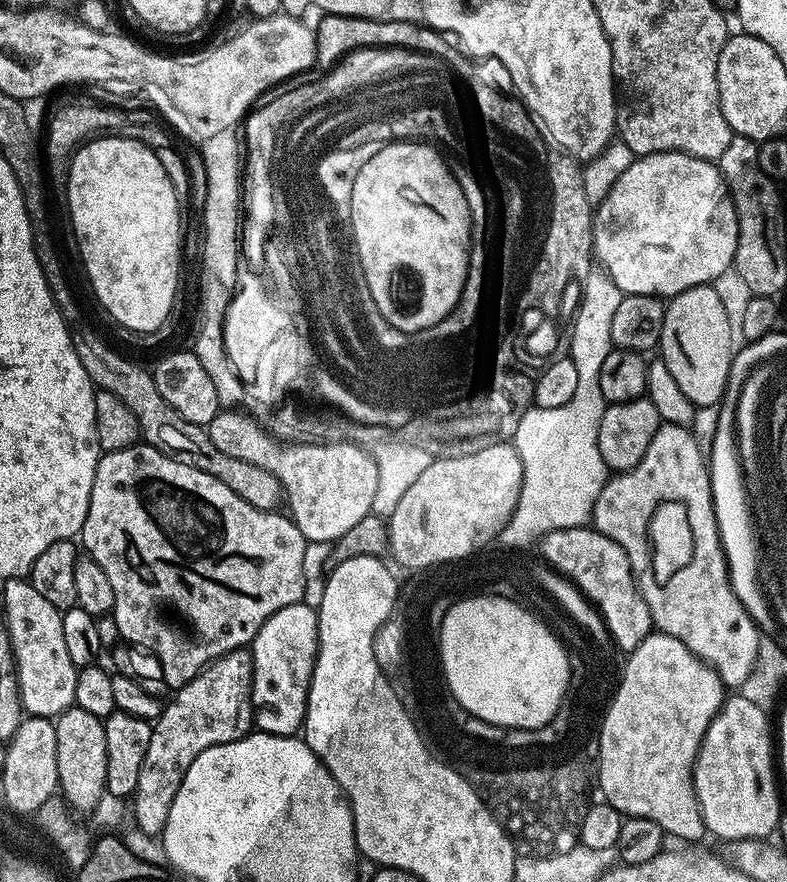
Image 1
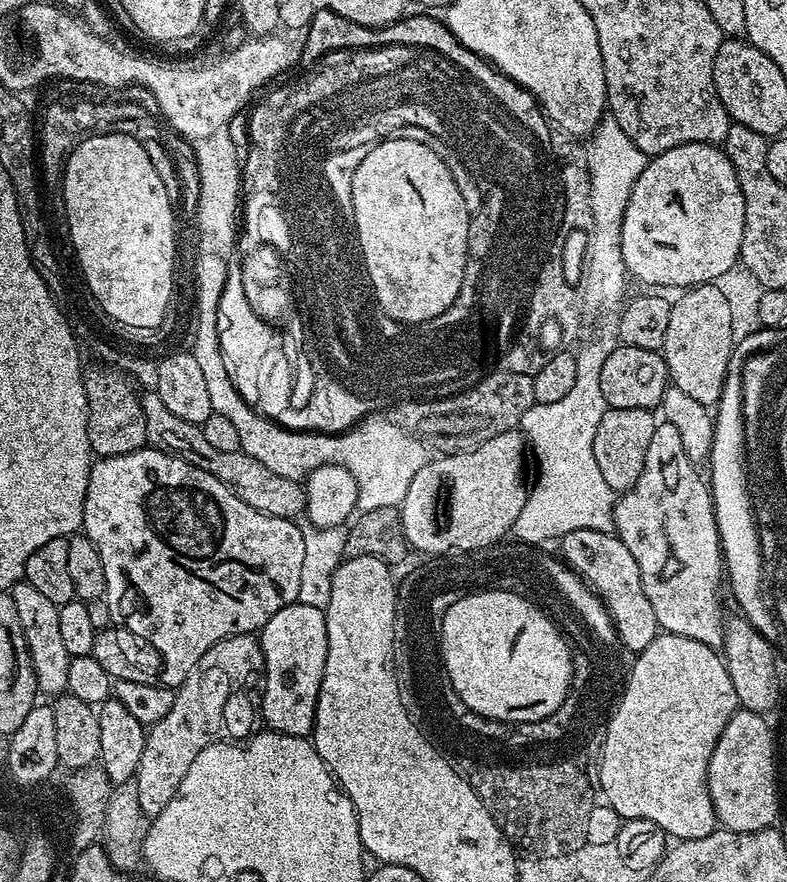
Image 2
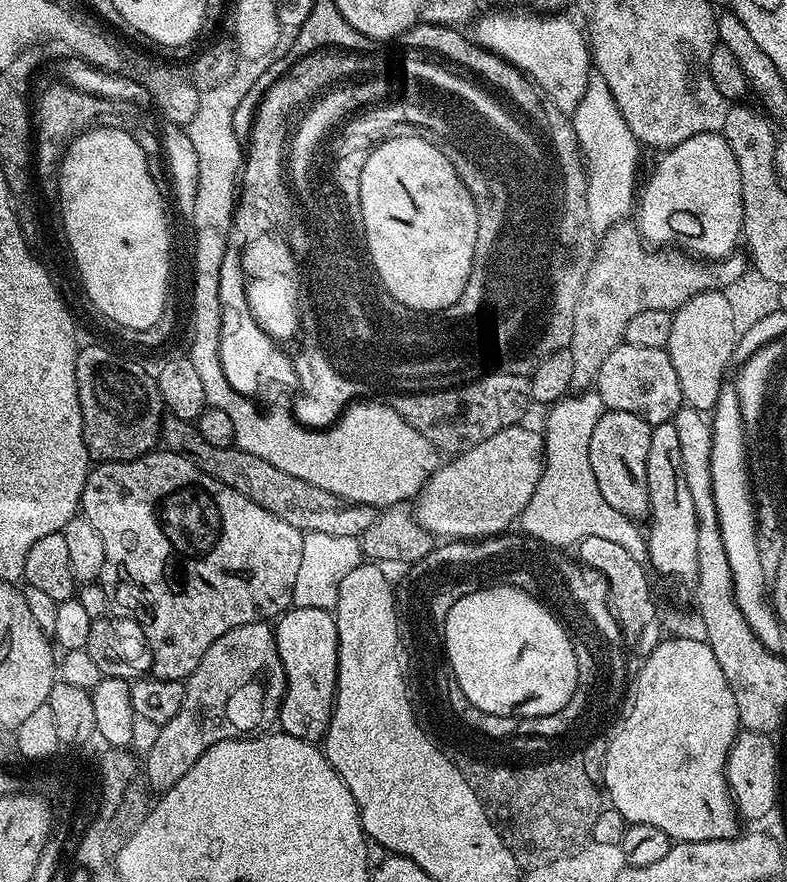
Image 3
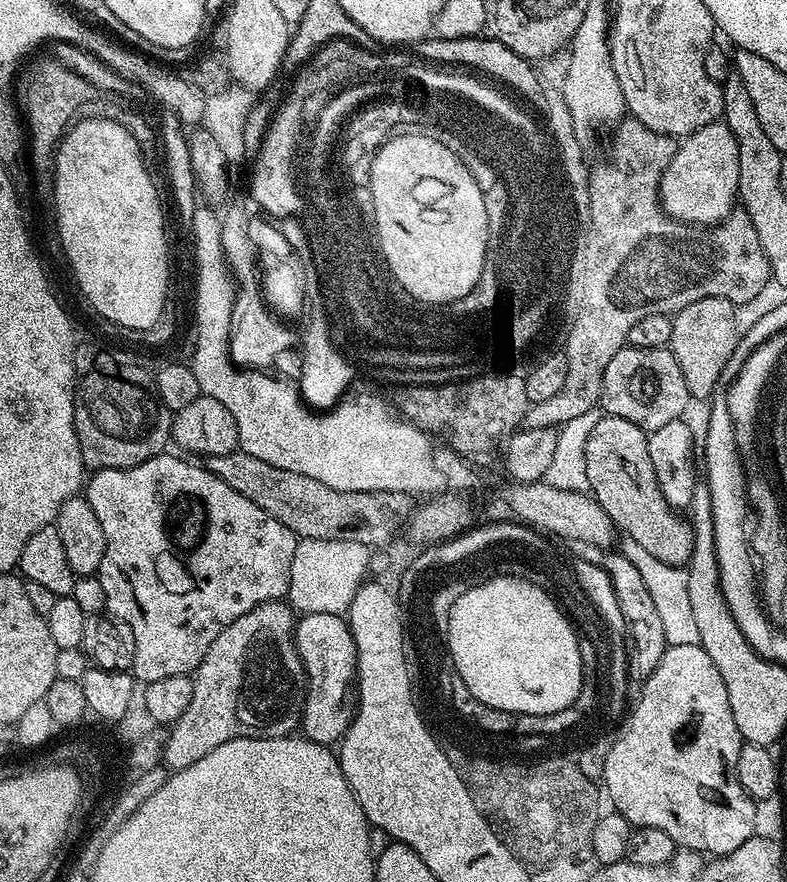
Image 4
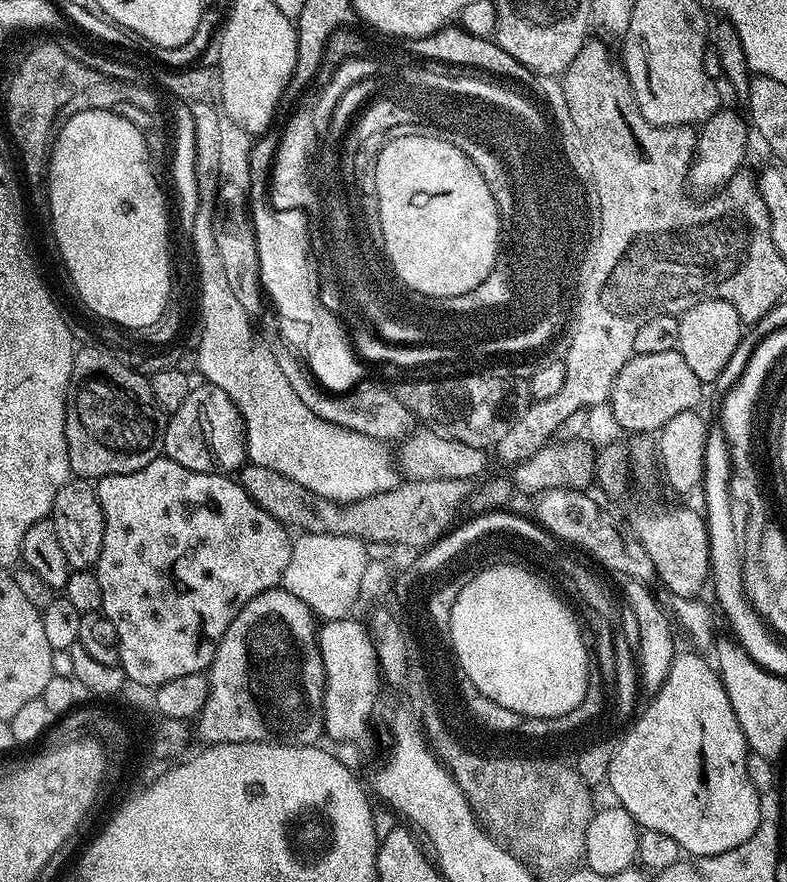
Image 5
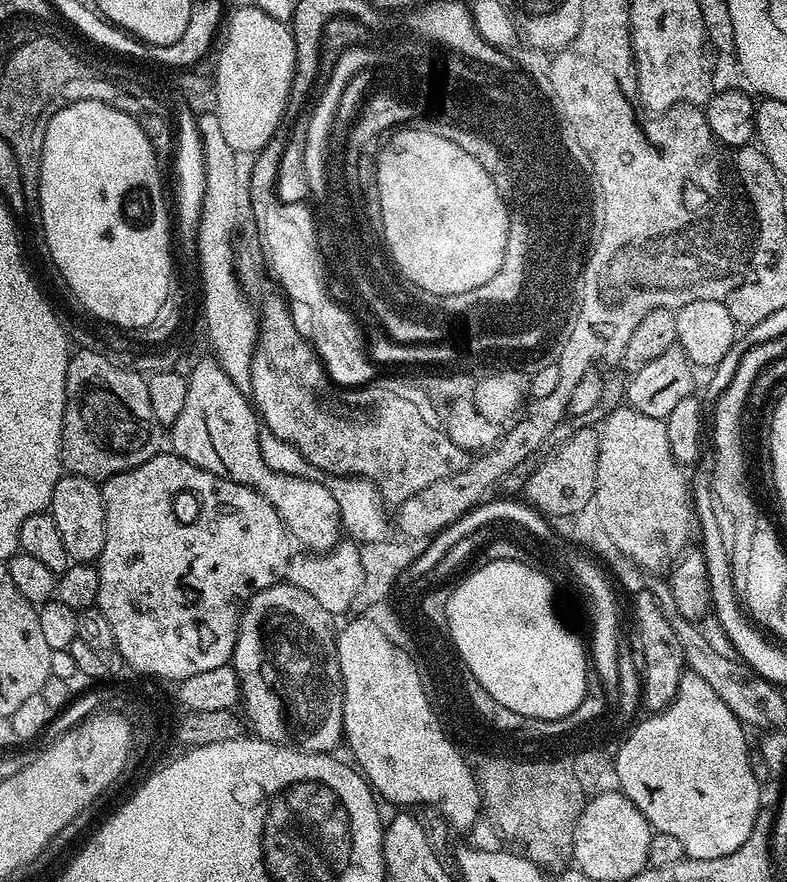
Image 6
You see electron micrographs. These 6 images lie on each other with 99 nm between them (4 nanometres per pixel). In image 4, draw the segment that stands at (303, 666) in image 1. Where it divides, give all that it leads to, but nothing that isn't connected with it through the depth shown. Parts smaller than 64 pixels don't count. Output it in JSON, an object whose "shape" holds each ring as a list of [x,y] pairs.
{"shape":[[[310,613],[301,615],[294,624],[296,649],[304,663],[304,713],[300,715],[299,731],[303,739],[332,746],[343,737],[354,711],[350,693],[356,679],[356,647],[348,621],[340,614]]]}

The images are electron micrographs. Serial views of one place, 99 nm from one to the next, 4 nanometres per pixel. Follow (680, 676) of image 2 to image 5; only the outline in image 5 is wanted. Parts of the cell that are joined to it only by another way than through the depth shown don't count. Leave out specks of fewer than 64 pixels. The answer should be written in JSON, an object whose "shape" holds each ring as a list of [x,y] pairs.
{"shape":[[[677,651],[666,678],[660,683],[658,691],[651,697],[652,701],[649,702],[648,709],[637,718],[636,725],[625,736],[622,736],[612,758],[607,761],[608,776],[606,772],[606,784],[608,780],[613,794],[616,795],[615,803],[619,807],[625,808],[641,829],[662,830],[662,834],[670,834],[670,838],[674,838],[674,842],[678,842],[680,849],[687,853],[689,857],[713,856],[714,854],[722,854],[726,850],[733,850],[736,846],[742,846],[742,842],[746,842],[746,838],[750,838],[750,834],[754,834],[754,830],[758,830],[761,793],[756,791],[755,786],[746,774],[749,746],[744,740],[738,718],[735,717],[734,710],[731,708],[730,698],[727,697],[720,675],[711,663],[708,665],[700,657],[703,655],[699,651],[691,651]]]}

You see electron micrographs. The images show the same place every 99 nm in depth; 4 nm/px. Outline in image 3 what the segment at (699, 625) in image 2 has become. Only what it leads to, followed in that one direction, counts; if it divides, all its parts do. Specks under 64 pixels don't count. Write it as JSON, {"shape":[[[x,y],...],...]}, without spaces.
{"shape":[[[672,422],[655,425],[650,438],[650,454],[648,455],[648,507],[650,519],[646,524],[648,541],[647,563],[657,568],[664,576],[673,576],[680,584],[695,585],[698,574],[698,518],[695,517],[693,499],[690,498],[689,487],[683,474],[682,455],[679,450],[678,433]]]}

